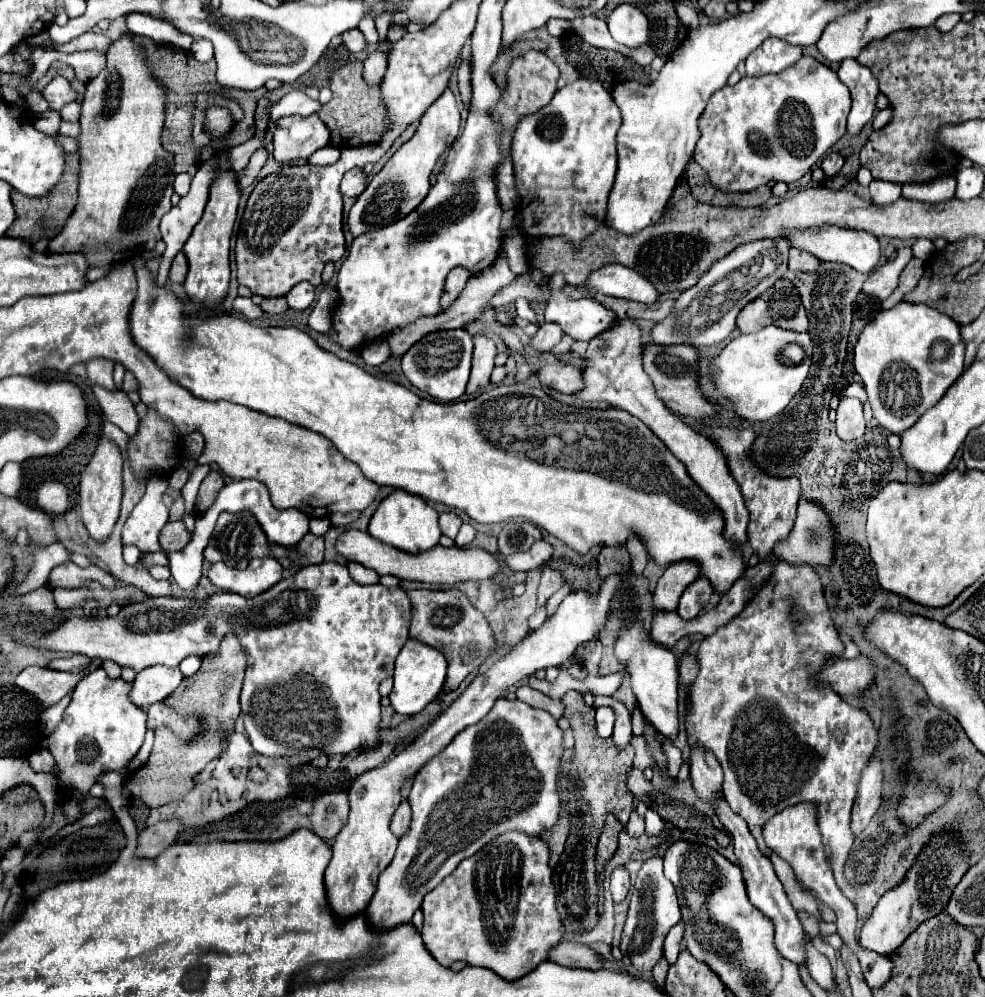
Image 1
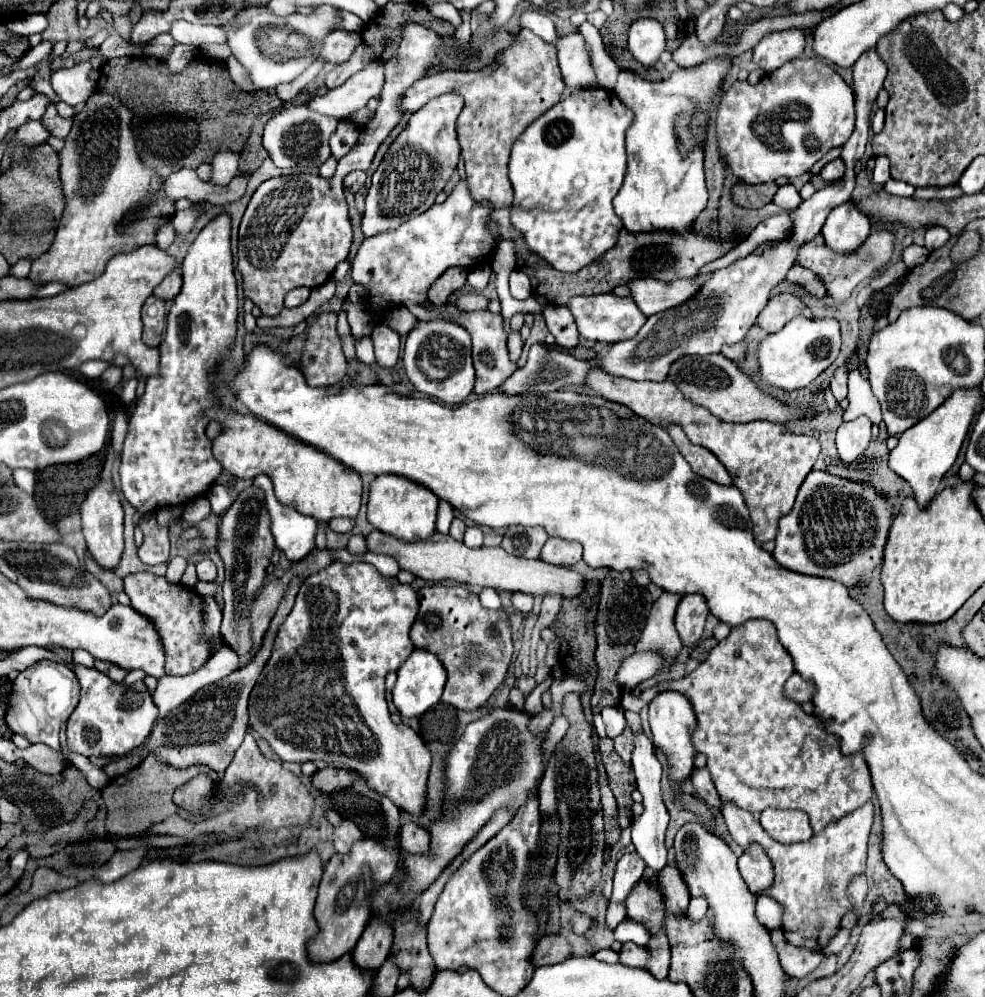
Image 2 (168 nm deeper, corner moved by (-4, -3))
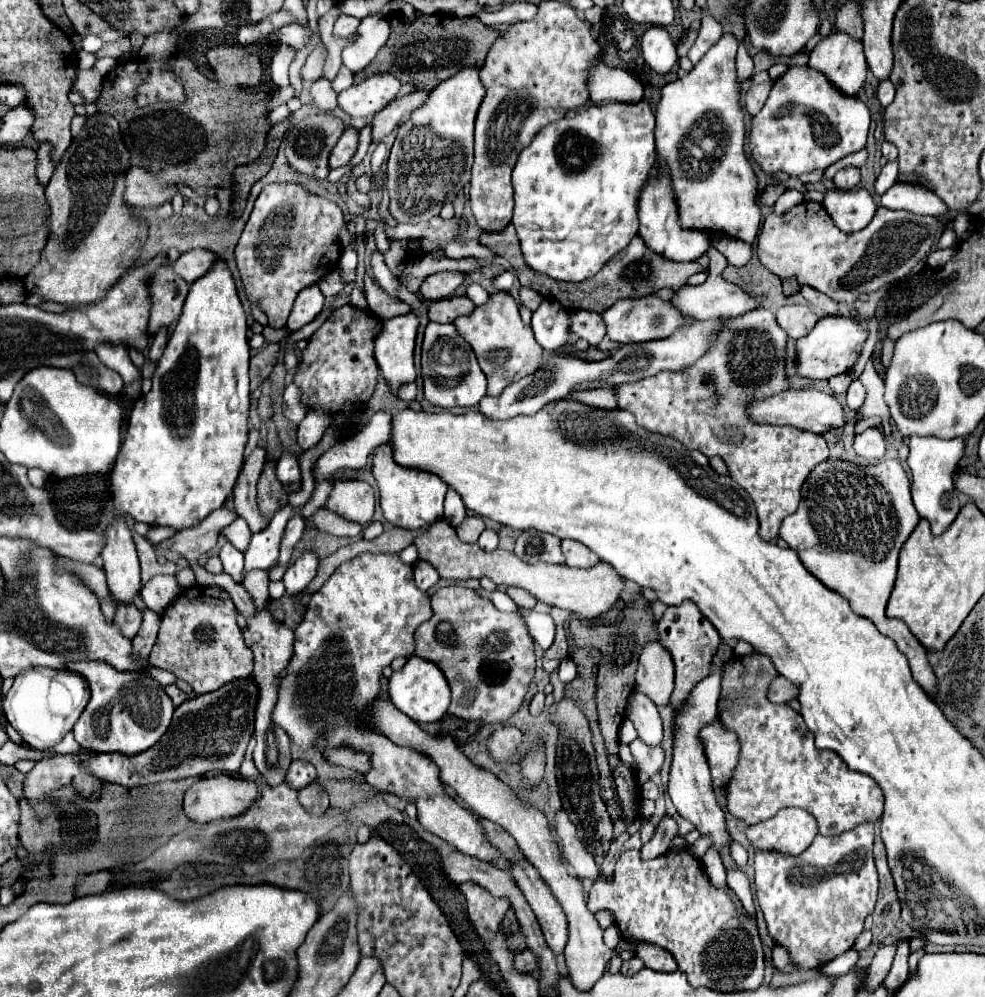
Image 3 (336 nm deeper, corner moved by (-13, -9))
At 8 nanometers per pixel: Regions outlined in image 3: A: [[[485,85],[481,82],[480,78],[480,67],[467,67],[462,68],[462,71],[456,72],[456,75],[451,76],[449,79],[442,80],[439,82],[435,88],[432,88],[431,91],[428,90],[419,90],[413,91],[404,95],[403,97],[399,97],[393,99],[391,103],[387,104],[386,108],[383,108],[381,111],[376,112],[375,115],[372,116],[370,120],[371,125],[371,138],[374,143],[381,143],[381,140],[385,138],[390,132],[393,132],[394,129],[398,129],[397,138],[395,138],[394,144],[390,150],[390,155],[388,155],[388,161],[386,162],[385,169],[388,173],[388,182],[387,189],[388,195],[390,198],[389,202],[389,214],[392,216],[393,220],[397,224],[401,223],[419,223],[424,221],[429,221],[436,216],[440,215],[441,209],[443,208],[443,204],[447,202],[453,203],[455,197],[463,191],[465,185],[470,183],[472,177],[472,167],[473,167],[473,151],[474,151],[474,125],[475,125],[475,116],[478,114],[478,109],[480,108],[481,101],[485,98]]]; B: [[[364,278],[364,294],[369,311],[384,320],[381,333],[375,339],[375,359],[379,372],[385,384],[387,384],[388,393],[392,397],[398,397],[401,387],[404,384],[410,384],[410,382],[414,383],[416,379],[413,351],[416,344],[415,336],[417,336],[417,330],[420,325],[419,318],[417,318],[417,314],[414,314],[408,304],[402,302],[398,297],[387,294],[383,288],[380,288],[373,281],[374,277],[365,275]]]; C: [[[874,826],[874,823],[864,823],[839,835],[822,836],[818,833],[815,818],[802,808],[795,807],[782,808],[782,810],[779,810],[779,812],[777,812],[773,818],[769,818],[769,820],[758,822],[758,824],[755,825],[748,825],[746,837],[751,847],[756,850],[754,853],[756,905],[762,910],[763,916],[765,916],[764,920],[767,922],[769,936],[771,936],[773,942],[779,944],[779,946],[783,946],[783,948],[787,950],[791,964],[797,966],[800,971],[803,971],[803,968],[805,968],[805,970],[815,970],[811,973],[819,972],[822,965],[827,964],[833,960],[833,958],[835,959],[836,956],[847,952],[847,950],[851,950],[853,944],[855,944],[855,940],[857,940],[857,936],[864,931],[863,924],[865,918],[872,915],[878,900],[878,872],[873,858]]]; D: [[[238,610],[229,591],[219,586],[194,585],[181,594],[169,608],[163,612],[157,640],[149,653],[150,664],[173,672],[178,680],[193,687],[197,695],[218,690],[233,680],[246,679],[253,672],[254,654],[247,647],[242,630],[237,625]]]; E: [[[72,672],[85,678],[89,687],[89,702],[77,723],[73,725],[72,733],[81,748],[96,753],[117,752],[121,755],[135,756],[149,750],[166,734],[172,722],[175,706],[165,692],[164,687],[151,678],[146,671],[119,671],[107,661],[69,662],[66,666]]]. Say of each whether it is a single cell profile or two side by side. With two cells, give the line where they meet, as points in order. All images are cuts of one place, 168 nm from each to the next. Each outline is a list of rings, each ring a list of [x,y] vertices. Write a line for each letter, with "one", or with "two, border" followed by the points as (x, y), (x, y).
A: two, border (429, 91), (424, 101), (396, 127)
B: two, border (412, 311), (390, 317), (384, 321)
C: two, border (818, 833), (809, 845), (796, 855), (783, 854), (772, 850), (756, 851)
D: one
E: one

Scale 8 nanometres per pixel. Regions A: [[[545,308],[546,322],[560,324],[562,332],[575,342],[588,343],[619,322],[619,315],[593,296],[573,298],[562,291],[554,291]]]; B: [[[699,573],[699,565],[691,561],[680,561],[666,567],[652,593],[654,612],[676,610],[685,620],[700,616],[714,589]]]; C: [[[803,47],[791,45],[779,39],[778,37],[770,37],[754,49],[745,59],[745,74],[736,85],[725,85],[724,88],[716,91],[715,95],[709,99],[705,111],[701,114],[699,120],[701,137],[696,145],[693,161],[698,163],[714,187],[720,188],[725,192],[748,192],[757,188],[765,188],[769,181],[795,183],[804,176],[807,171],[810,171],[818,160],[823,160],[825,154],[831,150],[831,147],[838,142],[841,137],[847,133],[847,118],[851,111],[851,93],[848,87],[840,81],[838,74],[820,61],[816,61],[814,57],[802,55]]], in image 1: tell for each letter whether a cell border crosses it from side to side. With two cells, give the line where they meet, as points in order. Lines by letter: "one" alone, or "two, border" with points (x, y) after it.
A: one
B: two, border (699, 576), (681, 593), (676, 609)
C: two, border (802, 56), (777, 72), (760, 76), (744, 75)

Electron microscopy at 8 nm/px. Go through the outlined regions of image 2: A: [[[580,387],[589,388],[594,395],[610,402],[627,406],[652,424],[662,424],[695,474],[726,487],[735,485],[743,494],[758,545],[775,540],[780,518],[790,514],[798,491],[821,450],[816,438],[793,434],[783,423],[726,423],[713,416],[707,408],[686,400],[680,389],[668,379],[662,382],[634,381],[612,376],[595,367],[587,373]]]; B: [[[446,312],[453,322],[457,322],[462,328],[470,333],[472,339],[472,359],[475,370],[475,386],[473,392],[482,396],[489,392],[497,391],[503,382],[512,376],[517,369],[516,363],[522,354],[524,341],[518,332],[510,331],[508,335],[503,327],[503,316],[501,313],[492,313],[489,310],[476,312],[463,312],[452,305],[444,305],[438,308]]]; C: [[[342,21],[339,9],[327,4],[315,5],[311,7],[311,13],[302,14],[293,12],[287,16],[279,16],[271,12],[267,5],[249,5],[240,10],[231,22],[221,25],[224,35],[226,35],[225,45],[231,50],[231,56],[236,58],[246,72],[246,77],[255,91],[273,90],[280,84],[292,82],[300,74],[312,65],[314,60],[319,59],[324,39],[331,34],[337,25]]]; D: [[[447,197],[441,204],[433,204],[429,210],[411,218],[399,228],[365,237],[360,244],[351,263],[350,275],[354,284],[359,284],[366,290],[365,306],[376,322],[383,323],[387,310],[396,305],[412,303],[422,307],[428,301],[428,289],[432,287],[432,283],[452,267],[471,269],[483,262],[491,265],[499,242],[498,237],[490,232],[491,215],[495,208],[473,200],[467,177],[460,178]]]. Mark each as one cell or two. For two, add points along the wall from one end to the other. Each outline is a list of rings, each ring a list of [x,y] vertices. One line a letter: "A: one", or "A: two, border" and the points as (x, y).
A: two, border (662, 425), (677, 423), (693, 443), (706, 447), (715, 456), (735, 484)
B: two, border (507, 335), (507, 354), (515, 363)
C: one
D: one

